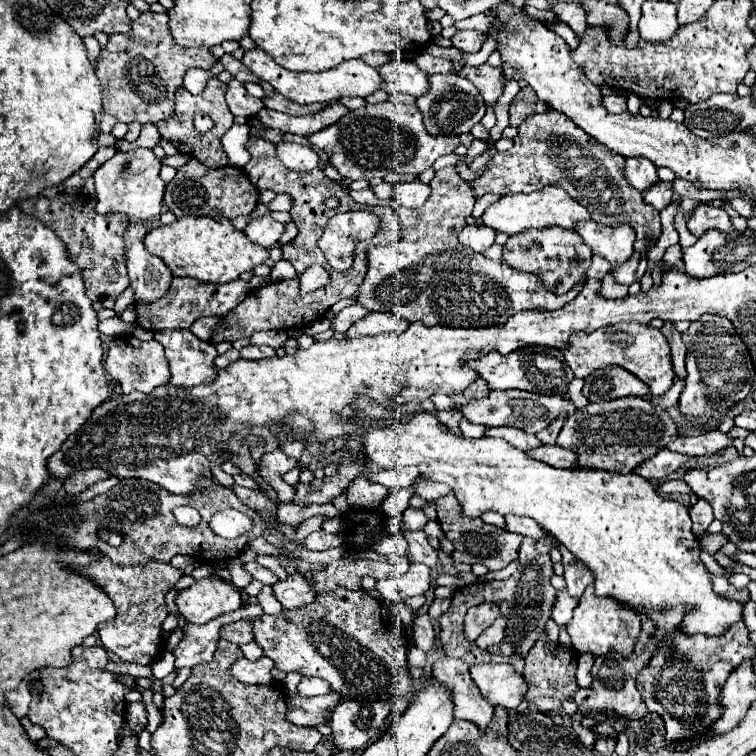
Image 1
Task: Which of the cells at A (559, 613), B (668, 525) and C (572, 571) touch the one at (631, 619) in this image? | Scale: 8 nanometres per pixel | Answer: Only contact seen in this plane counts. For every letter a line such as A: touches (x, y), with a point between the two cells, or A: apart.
A: touches (573, 611)
B: touches (613, 597)
C: touches (585, 589)

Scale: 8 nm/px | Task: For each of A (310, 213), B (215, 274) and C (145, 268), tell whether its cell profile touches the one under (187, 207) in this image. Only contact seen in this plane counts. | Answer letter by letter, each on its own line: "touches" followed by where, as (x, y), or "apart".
A: touches (250, 180)
B: touches (204, 216)
C: apart

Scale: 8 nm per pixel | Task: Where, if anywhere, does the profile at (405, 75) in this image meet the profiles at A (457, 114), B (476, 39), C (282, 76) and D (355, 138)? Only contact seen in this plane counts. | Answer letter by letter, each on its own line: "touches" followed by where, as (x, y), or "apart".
A: touches (428, 88)
B: apart
C: touches (379, 76)
D: touches (395, 102)

